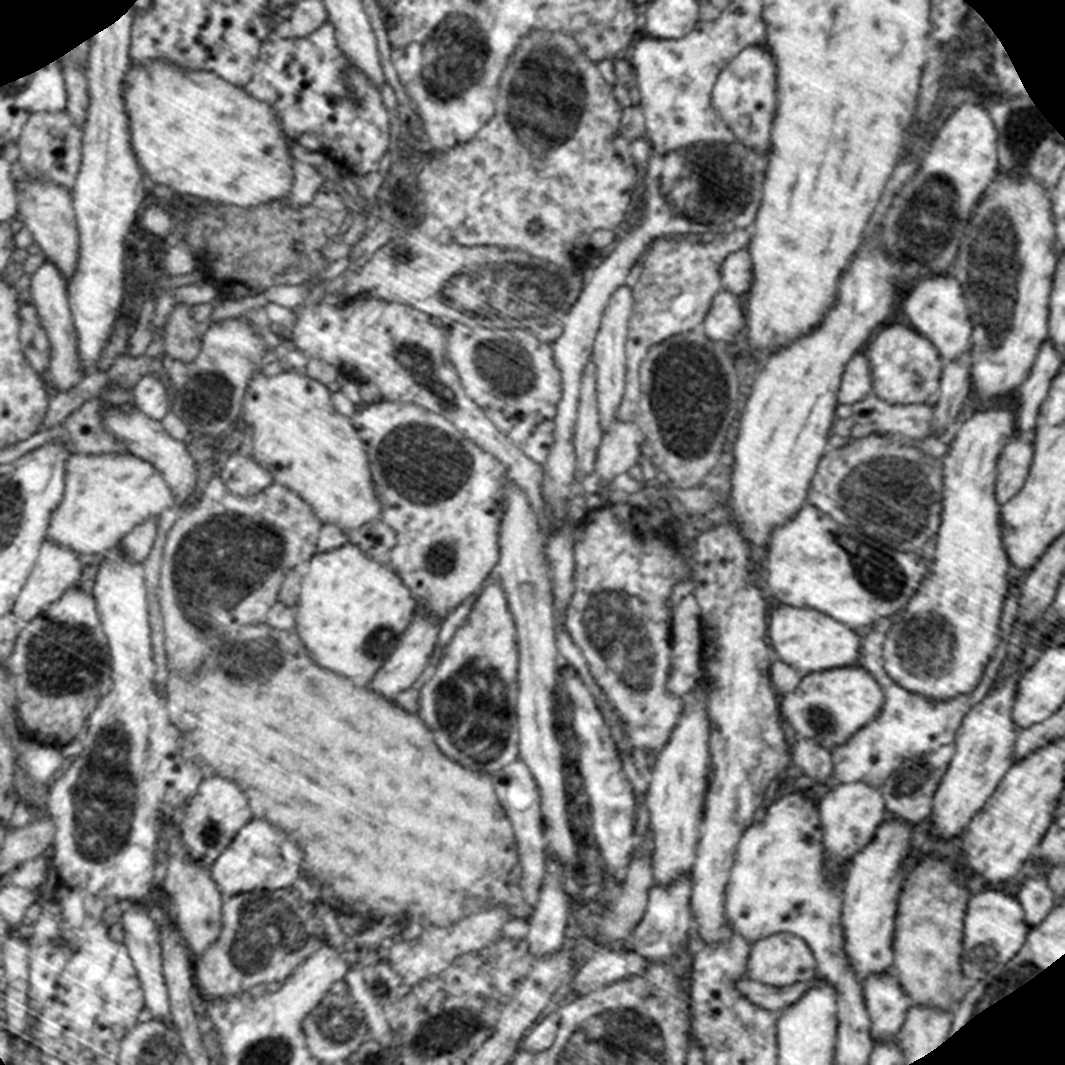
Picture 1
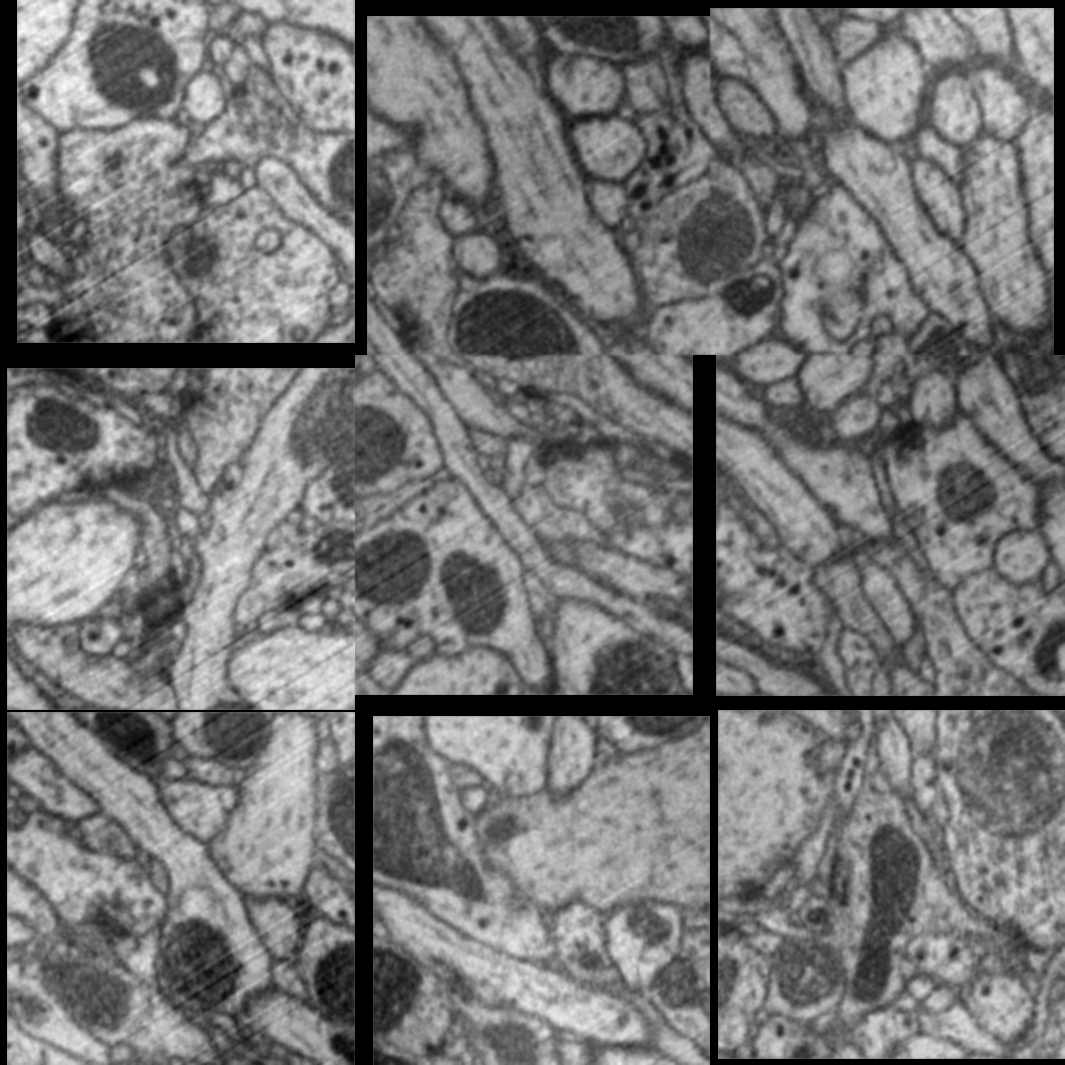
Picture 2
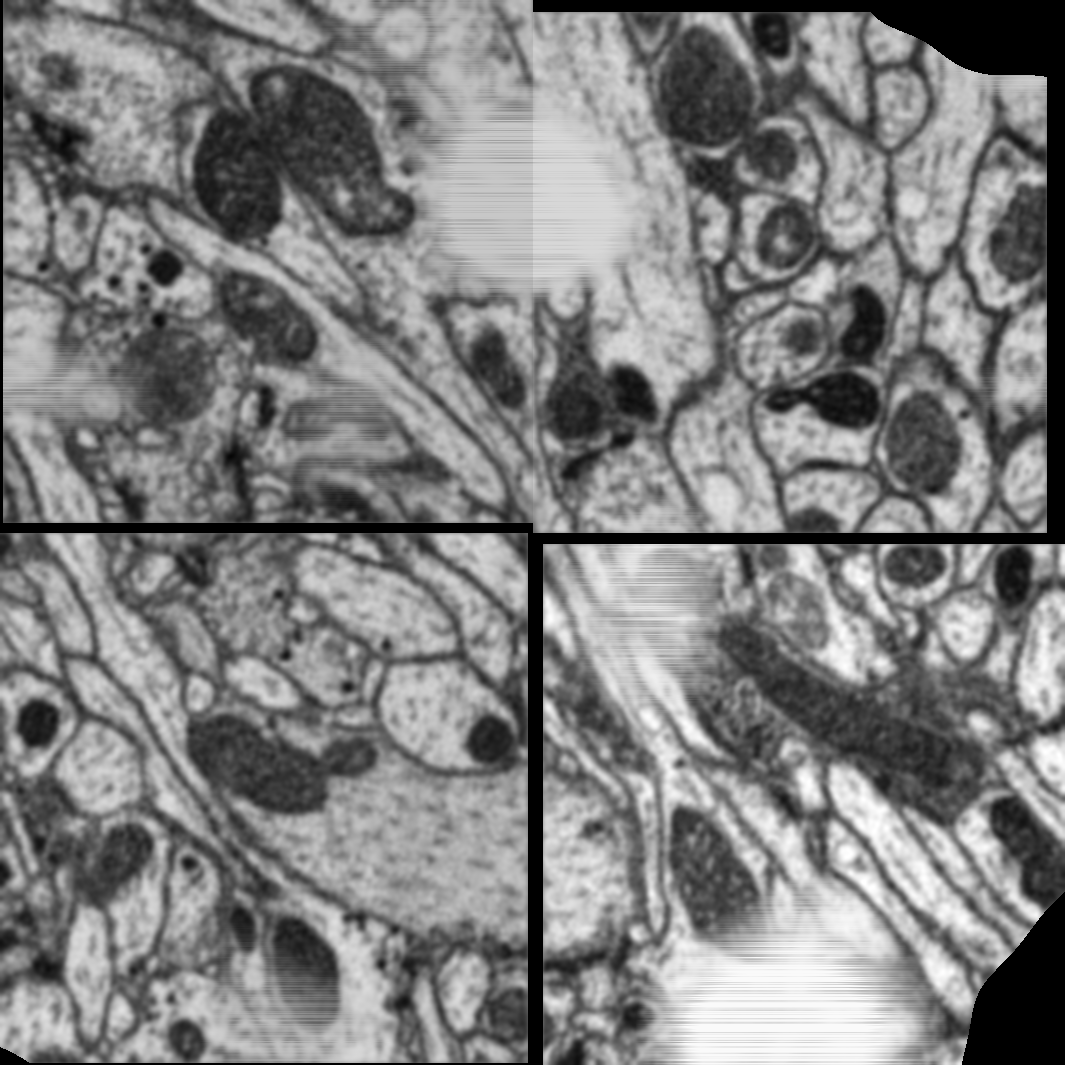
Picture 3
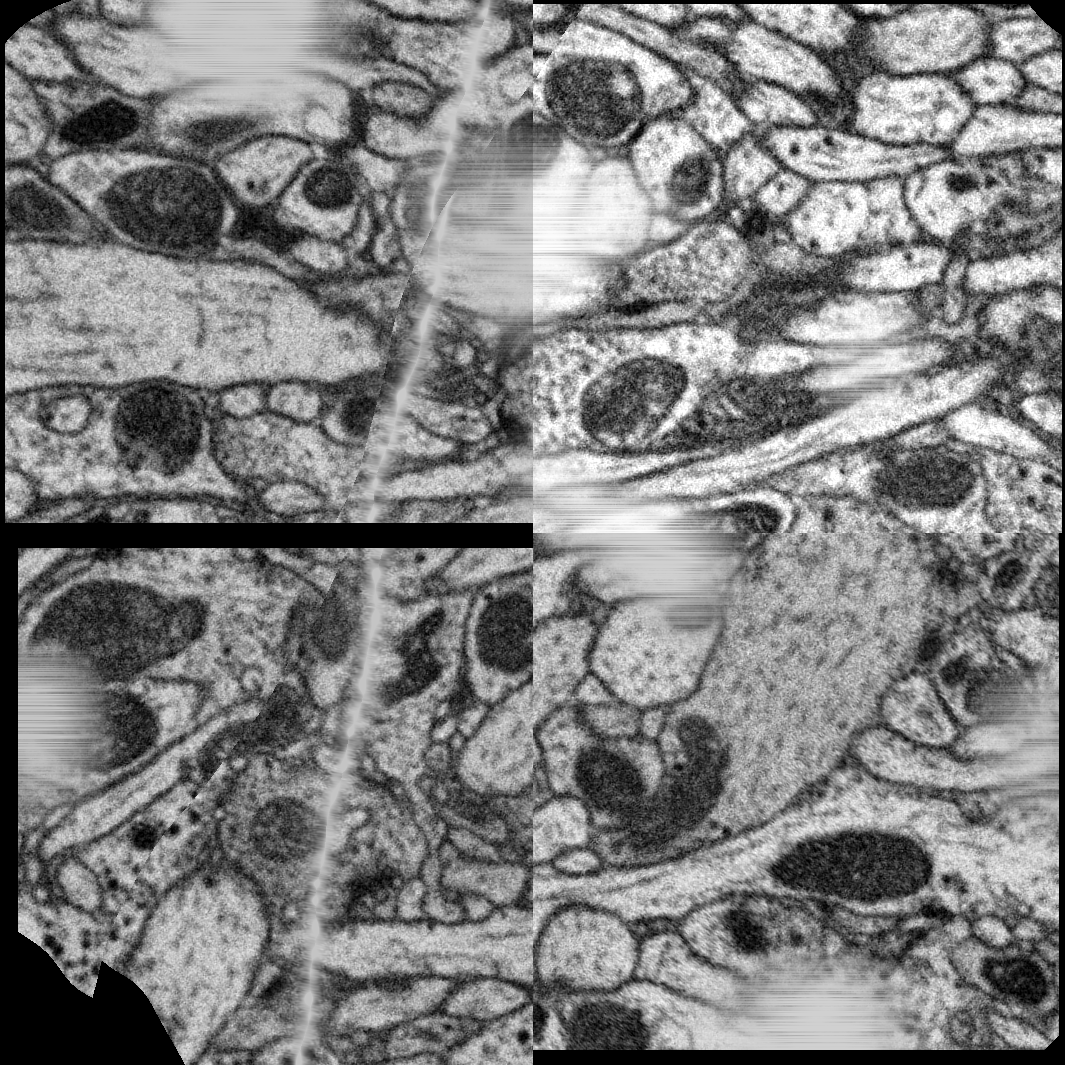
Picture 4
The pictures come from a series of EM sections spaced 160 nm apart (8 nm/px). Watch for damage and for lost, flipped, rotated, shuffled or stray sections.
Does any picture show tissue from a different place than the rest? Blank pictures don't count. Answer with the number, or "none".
none

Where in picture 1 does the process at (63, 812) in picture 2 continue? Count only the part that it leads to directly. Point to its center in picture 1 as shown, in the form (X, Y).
(47, 291)

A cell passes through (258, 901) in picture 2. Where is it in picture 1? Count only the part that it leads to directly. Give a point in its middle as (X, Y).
(58, 569)

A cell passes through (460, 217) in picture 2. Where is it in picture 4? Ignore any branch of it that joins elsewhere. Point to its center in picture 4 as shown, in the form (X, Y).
(241, 401)

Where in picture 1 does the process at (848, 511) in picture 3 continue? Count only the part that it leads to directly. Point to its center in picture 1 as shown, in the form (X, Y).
(806, 639)

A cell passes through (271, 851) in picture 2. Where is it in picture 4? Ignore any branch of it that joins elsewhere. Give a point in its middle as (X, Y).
(581, 948)

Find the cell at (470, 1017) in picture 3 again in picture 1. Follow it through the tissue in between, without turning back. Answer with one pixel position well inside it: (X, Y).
(261, 858)

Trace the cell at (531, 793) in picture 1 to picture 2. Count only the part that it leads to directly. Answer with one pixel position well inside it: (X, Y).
(720, 680)

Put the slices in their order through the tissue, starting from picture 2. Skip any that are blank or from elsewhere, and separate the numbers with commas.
2, 1, 4, 3

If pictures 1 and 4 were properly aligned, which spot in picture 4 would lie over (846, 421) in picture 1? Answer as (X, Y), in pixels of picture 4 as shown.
(368, 258)

